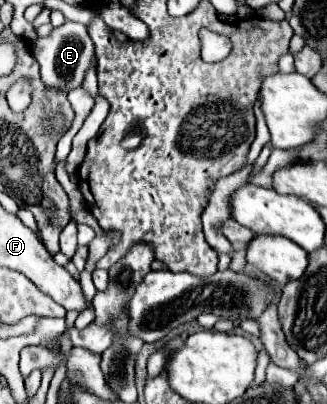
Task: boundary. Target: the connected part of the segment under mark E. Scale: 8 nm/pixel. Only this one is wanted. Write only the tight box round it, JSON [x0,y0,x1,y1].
[31,22,93,92]

